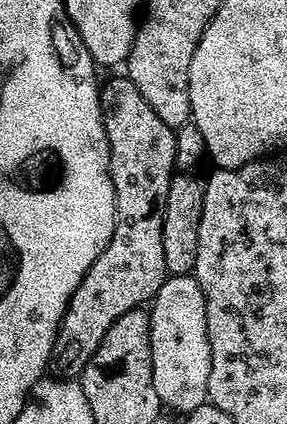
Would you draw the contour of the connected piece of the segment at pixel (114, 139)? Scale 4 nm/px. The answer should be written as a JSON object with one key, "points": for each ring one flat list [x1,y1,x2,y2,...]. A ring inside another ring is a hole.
{"points":[[128,77,110,79,101,84,98,96,104,129,108,137,110,150,110,176,114,186,114,232,100,257,92,261,88,273,84,273,84,281,72,293,66,306,62,323,58,327,58,336,54,342,52,367,59,376,81,376,88,364,93,360,100,341,104,341,104,333,124,317,124,313,137,311,143,305,149,304,154,294,164,285,168,272,164,265,164,241,162,240,162,218,164,205,168,201,168,185,176,174,174,158,176,157,175,128,164,125,156,112,148,106,148,101,140,97,140,89,132,85]]}

